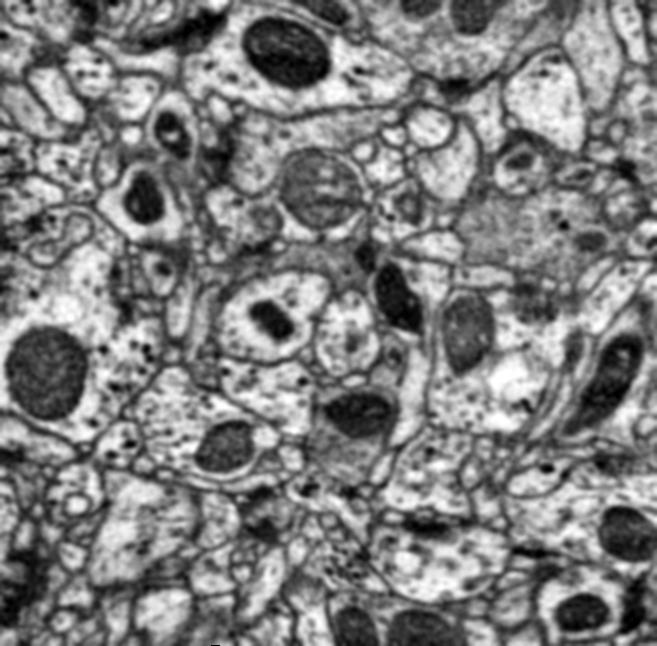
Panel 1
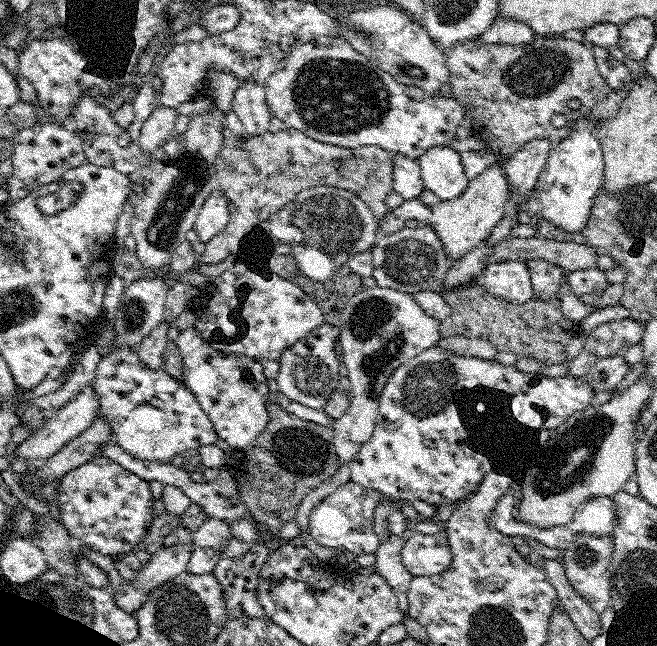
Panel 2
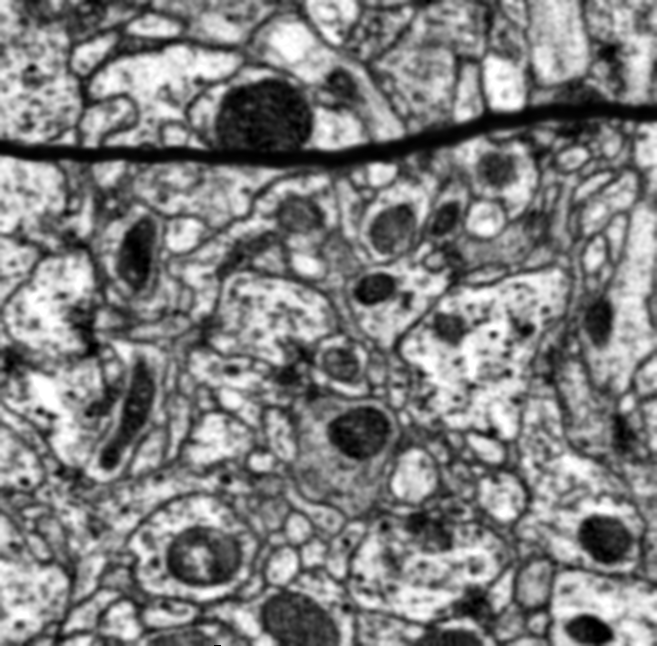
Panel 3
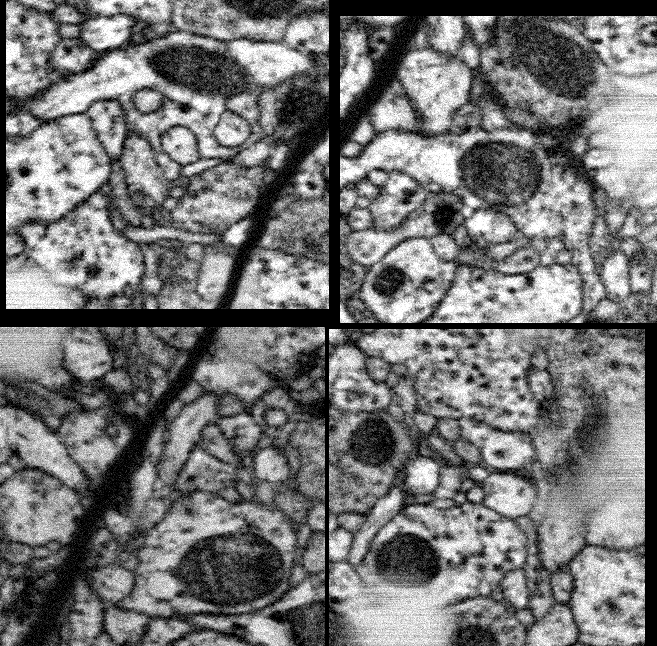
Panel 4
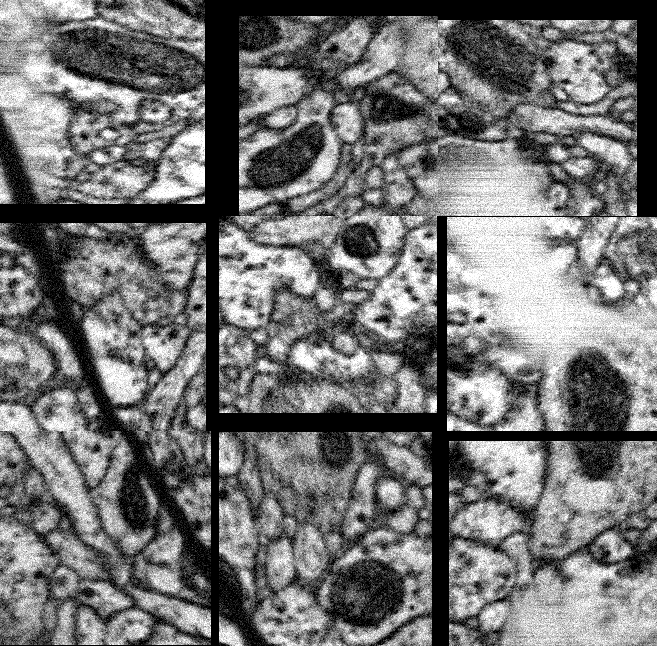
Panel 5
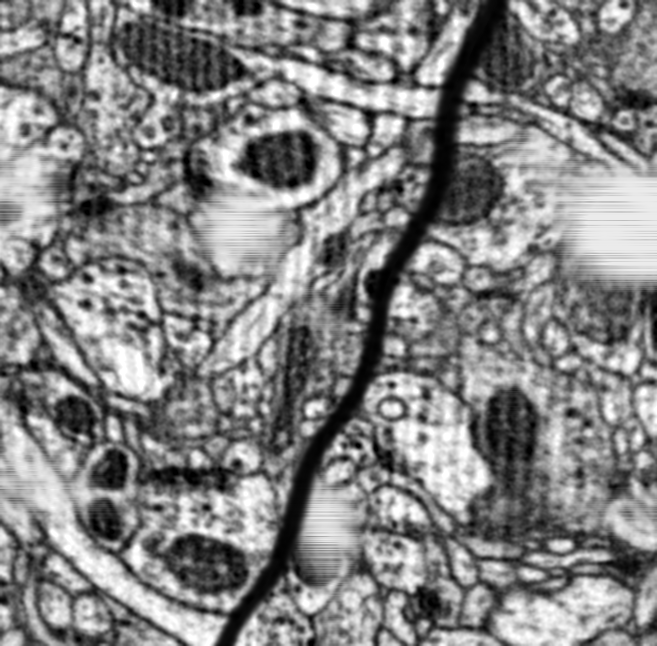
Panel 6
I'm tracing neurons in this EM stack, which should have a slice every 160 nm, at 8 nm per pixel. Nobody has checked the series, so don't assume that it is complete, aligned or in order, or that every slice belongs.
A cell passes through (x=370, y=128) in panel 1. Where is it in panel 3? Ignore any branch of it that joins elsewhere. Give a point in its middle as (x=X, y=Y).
(x=216, y=177)

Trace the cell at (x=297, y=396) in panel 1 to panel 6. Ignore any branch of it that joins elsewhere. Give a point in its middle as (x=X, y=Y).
(x=189, y=344)

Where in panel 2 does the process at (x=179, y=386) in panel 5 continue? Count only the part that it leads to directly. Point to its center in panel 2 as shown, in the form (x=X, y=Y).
(x=75, y=419)

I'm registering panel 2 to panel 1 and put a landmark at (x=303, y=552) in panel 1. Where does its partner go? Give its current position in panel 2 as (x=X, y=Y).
(x=190, y=575)

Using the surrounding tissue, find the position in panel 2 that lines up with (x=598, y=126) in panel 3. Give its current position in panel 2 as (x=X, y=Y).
(x=638, y=266)

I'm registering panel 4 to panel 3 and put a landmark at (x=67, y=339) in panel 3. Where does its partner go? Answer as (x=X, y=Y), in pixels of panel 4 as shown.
(x=103, y=377)

